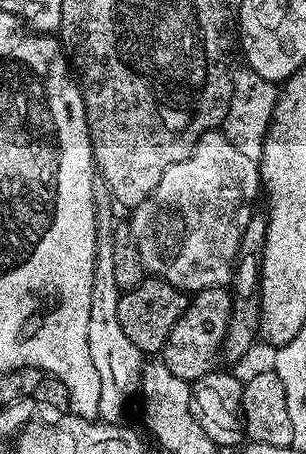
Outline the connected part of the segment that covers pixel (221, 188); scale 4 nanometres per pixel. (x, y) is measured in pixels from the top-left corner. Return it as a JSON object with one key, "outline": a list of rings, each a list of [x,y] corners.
{"outline":[[[224,132],[204,133],[189,157],[167,167],[155,191],[151,191],[151,195],[128,214],[127,224],[131,235],[135,235],[135,247],[139,249],[139,259],[143,259],[146,274],[161,277],[189,295],[207,287],[228,286],[233,279],[233,267],[237,264],[243,227],[247,227],[255,213],[255,209],[249,206],[249,197],[255,196],[260,189],[258,162],[242,155],[227,140]]]}

